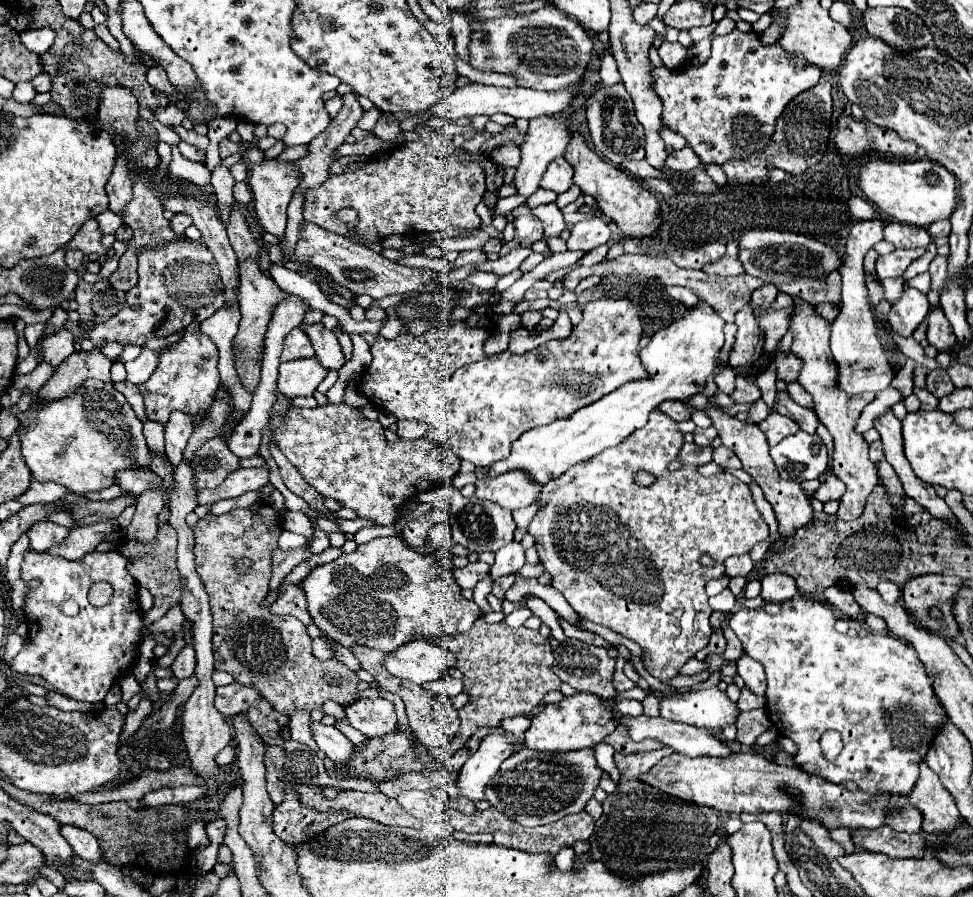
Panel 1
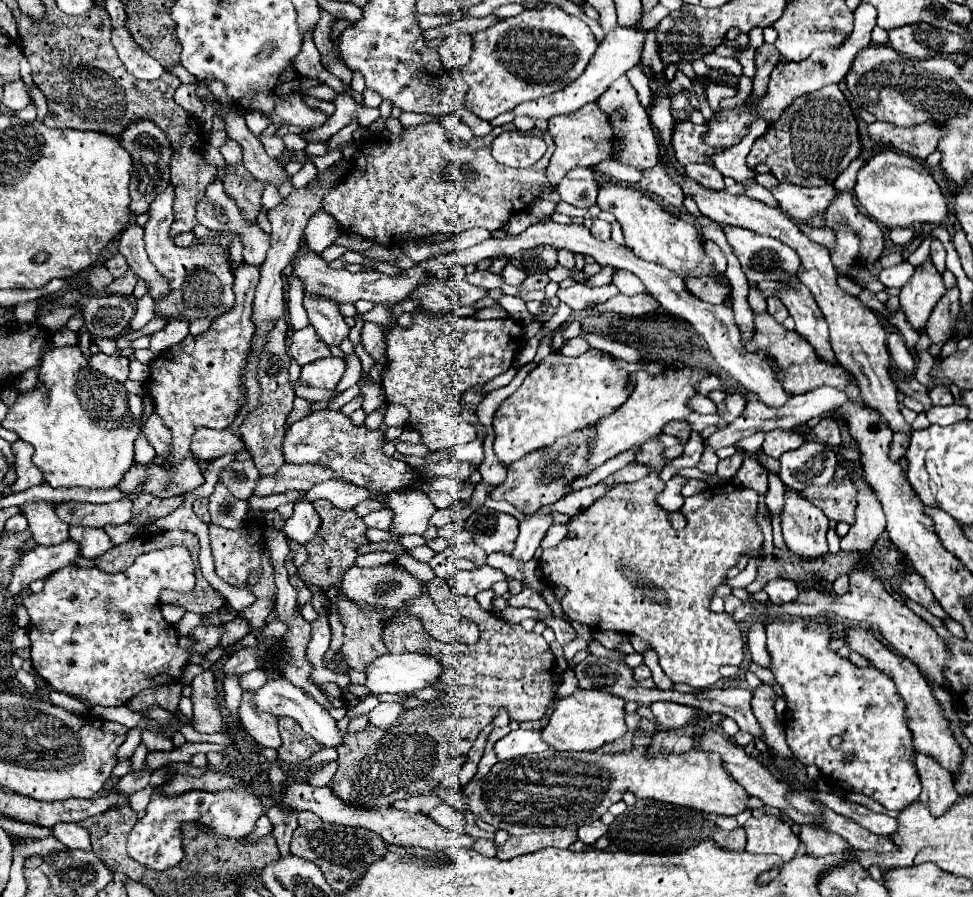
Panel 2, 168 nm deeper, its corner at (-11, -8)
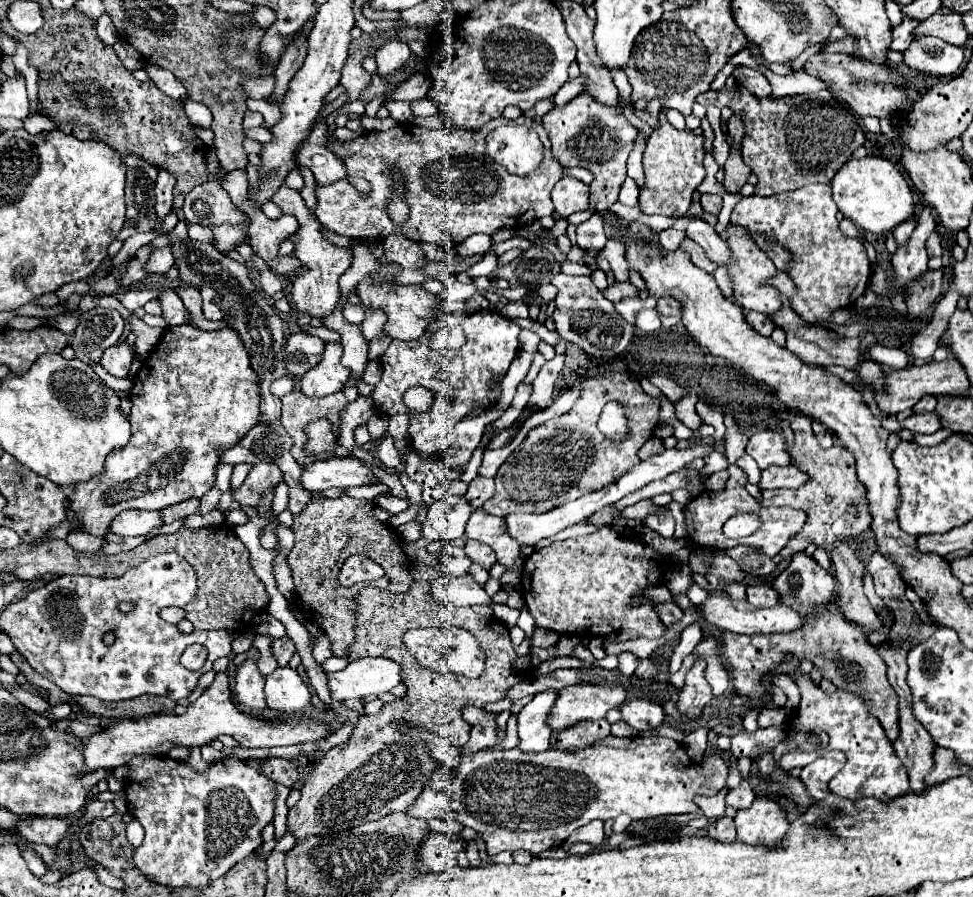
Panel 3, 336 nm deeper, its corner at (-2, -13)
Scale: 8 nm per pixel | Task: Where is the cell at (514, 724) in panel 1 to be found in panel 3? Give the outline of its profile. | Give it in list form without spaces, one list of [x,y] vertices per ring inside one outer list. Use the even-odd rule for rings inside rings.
[[[473,705],[463,707],[463,709],[461,709],[461,717],[463,717],[467,723],[471,723],[471,725],[489,725],[489,727],[493,727],[493,725],[495,725],[495,719],[497,719],[497,715],[485,713],[483,709],[473,707]]]

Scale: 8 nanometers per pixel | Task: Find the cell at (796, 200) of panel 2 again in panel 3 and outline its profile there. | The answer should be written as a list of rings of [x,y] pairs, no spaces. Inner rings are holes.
[[[823,183],[805,185],[791,193],[779,193],[775,197],[743,197],[733,213],[731,223],[737,223],[749,231],[759,231],[769,243],[775,243],[791,253],[791,261],[787,263],[787,275],[793,279],[797,287],[797,295],[789,299],[791,309],[809,325],[825,325],[833,323],[833,313],[843,307],[851,307],[859,295],[867,291],[871,277],[871,263],[867,259],[865,247],[857,239],[849,239],[839,231],[835,201],[831,199],[831,187]]]

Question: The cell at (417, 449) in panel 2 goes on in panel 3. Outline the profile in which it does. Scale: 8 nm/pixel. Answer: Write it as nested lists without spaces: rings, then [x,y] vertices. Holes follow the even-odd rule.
[[[387,437],[381,445],[377,445],[377,457],[383,461],[383,465],[385,467],[389,467],[389,469],[395,469],[397,465],[399,465],[399,451],[395,449],[395,445],[393,445],[393,437]]]

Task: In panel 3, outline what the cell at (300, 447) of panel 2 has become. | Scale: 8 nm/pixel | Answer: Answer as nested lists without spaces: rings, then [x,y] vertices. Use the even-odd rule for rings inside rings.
[[[315,421],[305,427],[305,433],[309,437],[305,451],[319,453],[319,451],[333,451],[335,449],[335,437],[331,437],[331,431],[327,429],[329,421]]]

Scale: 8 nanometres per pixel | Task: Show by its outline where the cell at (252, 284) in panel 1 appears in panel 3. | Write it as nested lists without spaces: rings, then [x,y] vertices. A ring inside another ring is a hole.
[[[207,181],[195,187],[185,197],[183,211],[189,223],[199,225],[209,225],[209,221],[213,225],[221,225],[223,221],[243,221],[243,217],[235,213],[235,205],[219,181]]]

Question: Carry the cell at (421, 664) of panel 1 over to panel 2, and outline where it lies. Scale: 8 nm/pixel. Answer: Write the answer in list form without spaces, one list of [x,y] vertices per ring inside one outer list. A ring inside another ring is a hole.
[[[384,654],[366,672],[366,688],[382,692],[416,692],[436,684],[444,668],[428,654]]]

